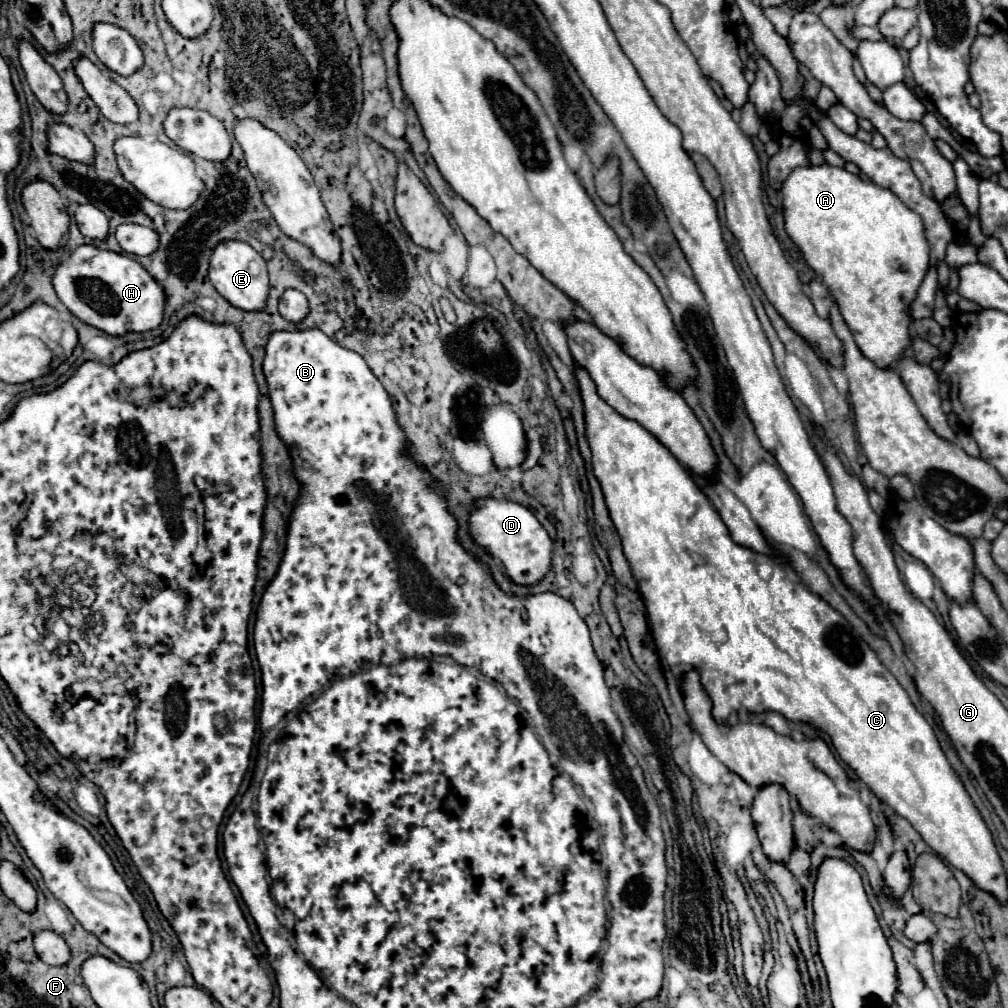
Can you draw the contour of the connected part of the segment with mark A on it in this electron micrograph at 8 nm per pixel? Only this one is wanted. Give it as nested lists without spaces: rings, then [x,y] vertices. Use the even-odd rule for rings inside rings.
[[[808,164],[794,168],[784,180],[780,194],[784,228],[788,236],[804,254],[806,264],[830,288],[858,348],[876,366],[894,366],[910,344],[908,306],[920,288],[930,262],[924,222],[916,212],[908,210],[892,192],[888,192],[888,188],[880,188],[874,182],[862,180],[852,172],[830,164]]]

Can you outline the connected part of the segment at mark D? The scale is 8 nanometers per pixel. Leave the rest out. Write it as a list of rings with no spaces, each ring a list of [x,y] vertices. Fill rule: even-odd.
[[[482,498],[470,510],[468,530],[480,548],[504,564],[506,576],[520,586],[534,586],[552,568],[552,540],[536,516],[522,504],[512,500]]]

